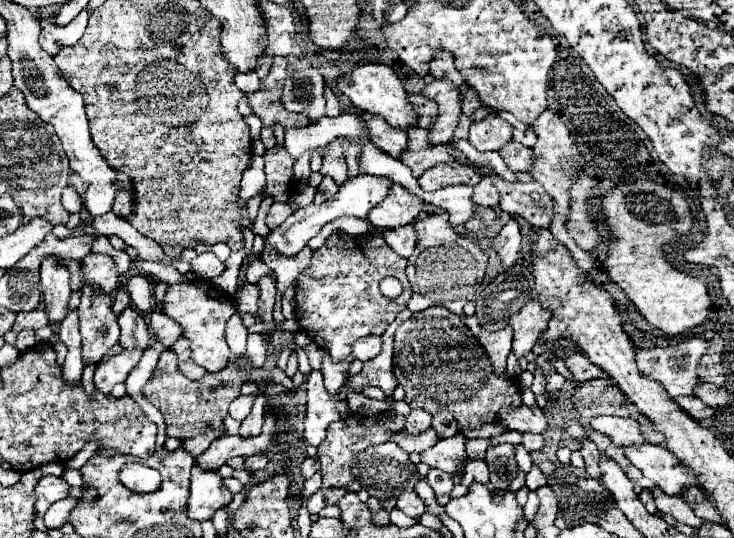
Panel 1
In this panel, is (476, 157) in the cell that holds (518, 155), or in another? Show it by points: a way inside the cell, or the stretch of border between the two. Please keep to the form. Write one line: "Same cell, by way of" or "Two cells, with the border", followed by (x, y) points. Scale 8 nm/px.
Two cells, with the border (499, 151), (499, 154), (501, 154), (503, 160), (505, 160), (505, 164), (507, 164), (507, 166), (511, 170), (513, 170), (513, 172), (516, 173)

